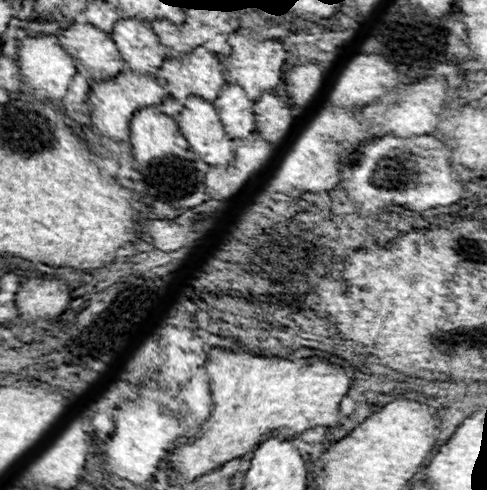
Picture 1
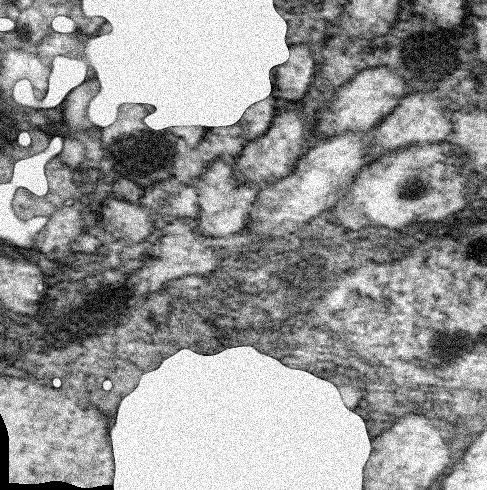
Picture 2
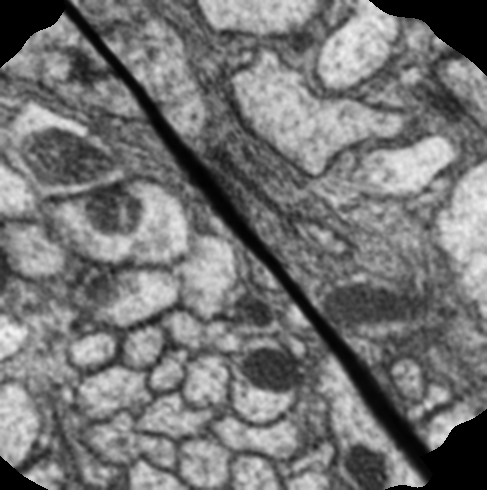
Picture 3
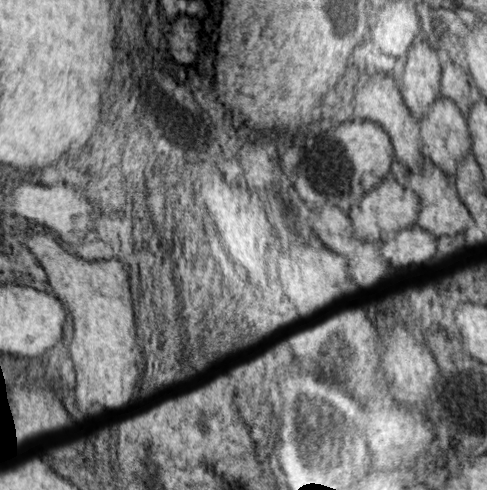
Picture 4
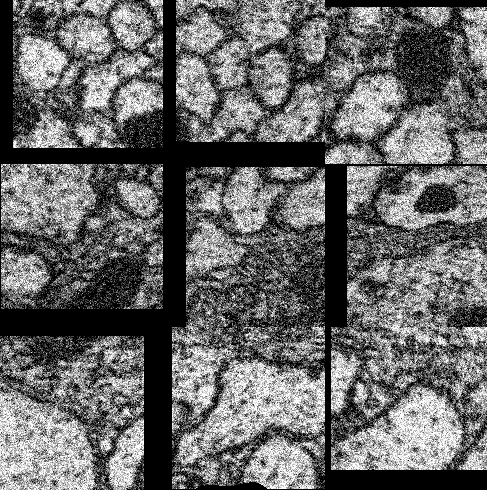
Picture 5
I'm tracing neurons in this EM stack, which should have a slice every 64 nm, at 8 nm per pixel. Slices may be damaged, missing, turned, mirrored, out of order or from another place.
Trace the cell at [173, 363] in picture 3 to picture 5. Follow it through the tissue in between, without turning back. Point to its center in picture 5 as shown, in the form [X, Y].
[229, 61]

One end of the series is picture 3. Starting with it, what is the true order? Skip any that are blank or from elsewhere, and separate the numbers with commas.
3, 4, 1, 5, 2

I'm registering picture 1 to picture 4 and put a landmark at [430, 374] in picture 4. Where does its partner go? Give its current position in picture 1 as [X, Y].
[380, 62]

